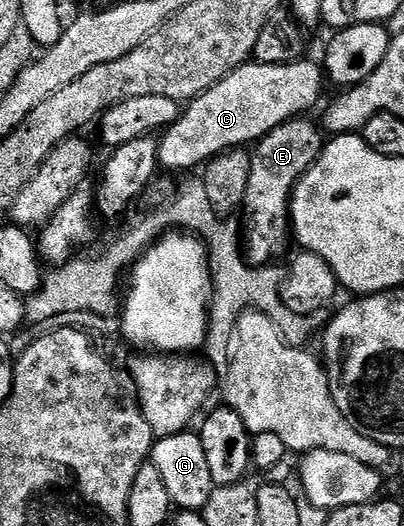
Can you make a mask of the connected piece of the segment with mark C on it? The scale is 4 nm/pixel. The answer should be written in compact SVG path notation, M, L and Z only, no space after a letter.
M298 58L290 64L246 62L223 77L218 84L207 89L203 95L188 101L183 114L178 116L176 122L164 129L163 135L157 140L158 165L162 169L170 168L173 172L185 172L188 168L200 169L221 152L252 145L262 140L275 126L309 114L317 103L318 105L322 103L321 91L327 88L327 77L320 63L312 64L305 59Z

